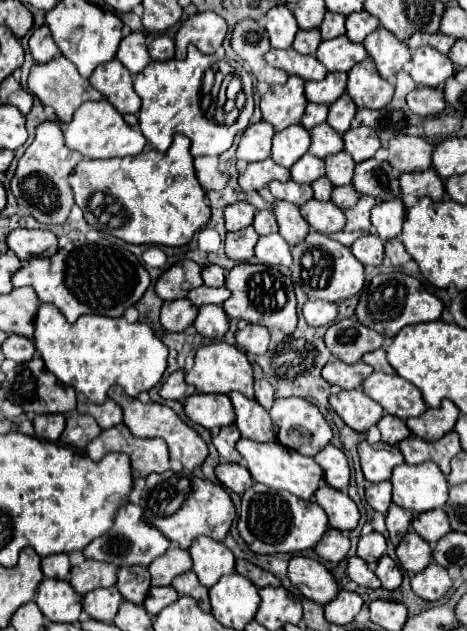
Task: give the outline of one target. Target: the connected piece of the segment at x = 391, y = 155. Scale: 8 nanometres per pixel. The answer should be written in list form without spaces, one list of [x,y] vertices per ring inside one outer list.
[[[394,136],[388,146],[388,162],[400,172],[428,170],[432,164],[432,146],[420,136]]]

